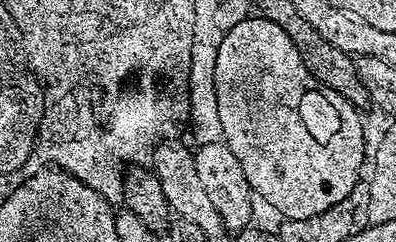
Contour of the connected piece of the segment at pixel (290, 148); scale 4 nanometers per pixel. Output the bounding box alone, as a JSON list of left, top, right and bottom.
[214,16,366,220]

